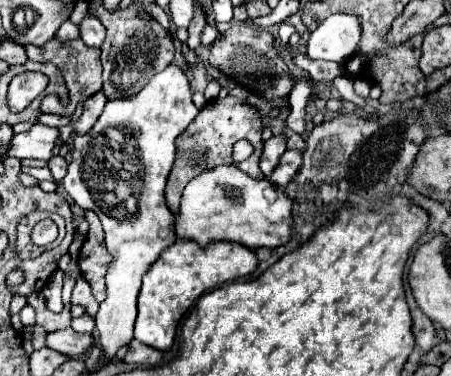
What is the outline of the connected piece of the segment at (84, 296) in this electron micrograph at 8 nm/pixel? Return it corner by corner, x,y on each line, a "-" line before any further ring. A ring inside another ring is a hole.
78,279
76,281
74,293
72,293
72,303
86,307
86,311
90,313
90,316
94,317
96,315
99,309
99,303
94,299
92,289
90,289
90,285
88,285
86,279

